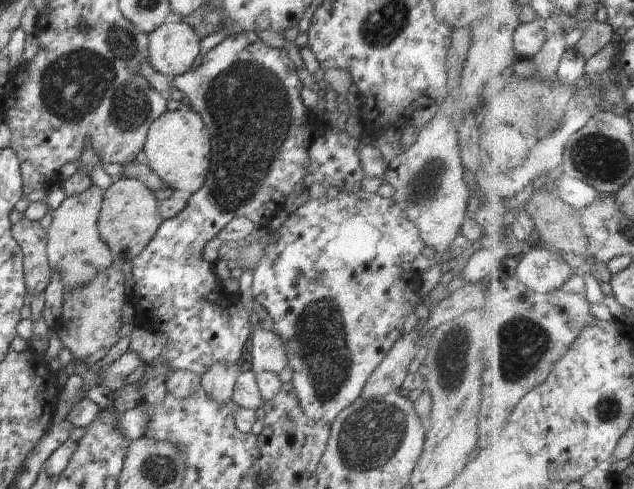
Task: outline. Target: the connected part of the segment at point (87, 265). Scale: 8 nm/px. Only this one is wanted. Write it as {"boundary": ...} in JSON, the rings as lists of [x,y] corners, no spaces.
{"boundary":[[[93,184],[80,195],[66,197],[52,214],[51,224],[46,230],[46,251],[51,269],[59,273],[65,289],[82,287],[99,271],[108,269],[108,266],[113,264],[110,248],[98,233],[98,214],[102,207],[104,191]]]}

